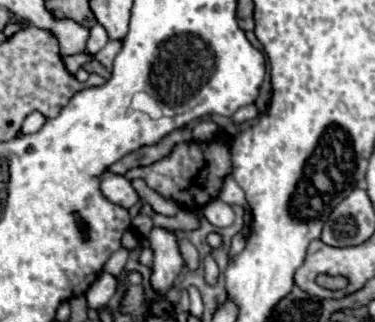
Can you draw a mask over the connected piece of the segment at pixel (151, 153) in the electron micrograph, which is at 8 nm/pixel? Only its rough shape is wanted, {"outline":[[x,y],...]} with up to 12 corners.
{"outline":[[182,128],[158,144],[130,152],[108,172],[124,174],[134,166],[152,164],[170,154],[178,142],[190,142],[192,132]]}

